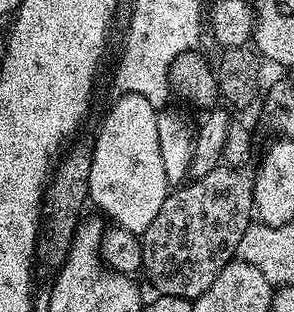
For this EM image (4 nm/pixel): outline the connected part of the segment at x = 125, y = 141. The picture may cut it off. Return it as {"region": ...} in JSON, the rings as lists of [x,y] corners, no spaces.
{"region":[[[119,94],[112,104],[111,111],[103,118],[99,126],[99,135],[93,138],[91,148],[91,167],[87,193],[90,205],[95,205],[104,219],[110,220],[116,227],[127,229],[130,234],[142,235],[153,224],[153,216],[161,212],[169,193],[169,183],[165,174],[157,134],[157,108],[140,94]]]}

